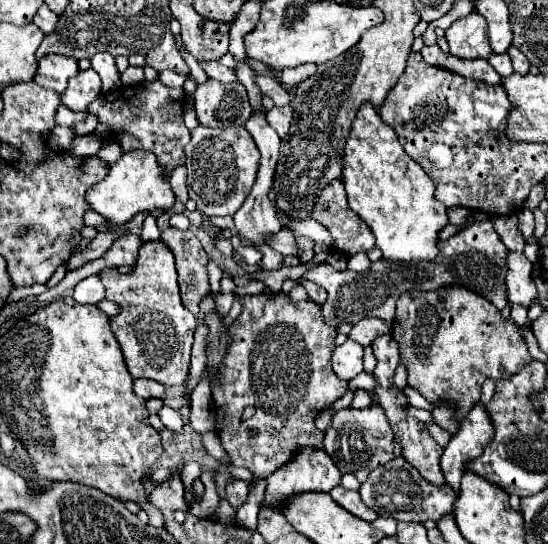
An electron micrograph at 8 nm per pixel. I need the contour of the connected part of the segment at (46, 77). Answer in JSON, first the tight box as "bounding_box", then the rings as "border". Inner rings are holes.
{"bounding_box":[35,54,79,94],"border":[[[47,54],[39,60],[39,70],[35,74],[35,82],[39,86],[51,88],[59,94],[65,92],[67,80],[79,72],[77,60],[59,54]]]}

